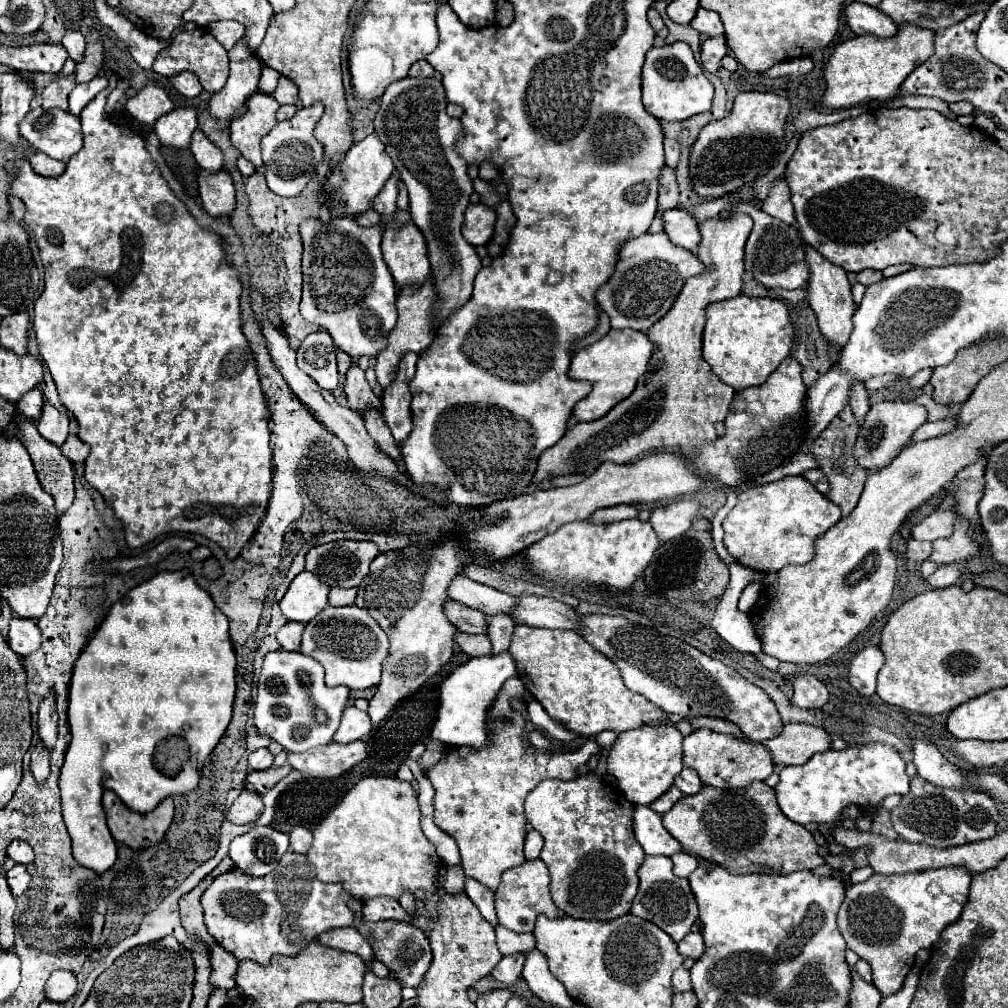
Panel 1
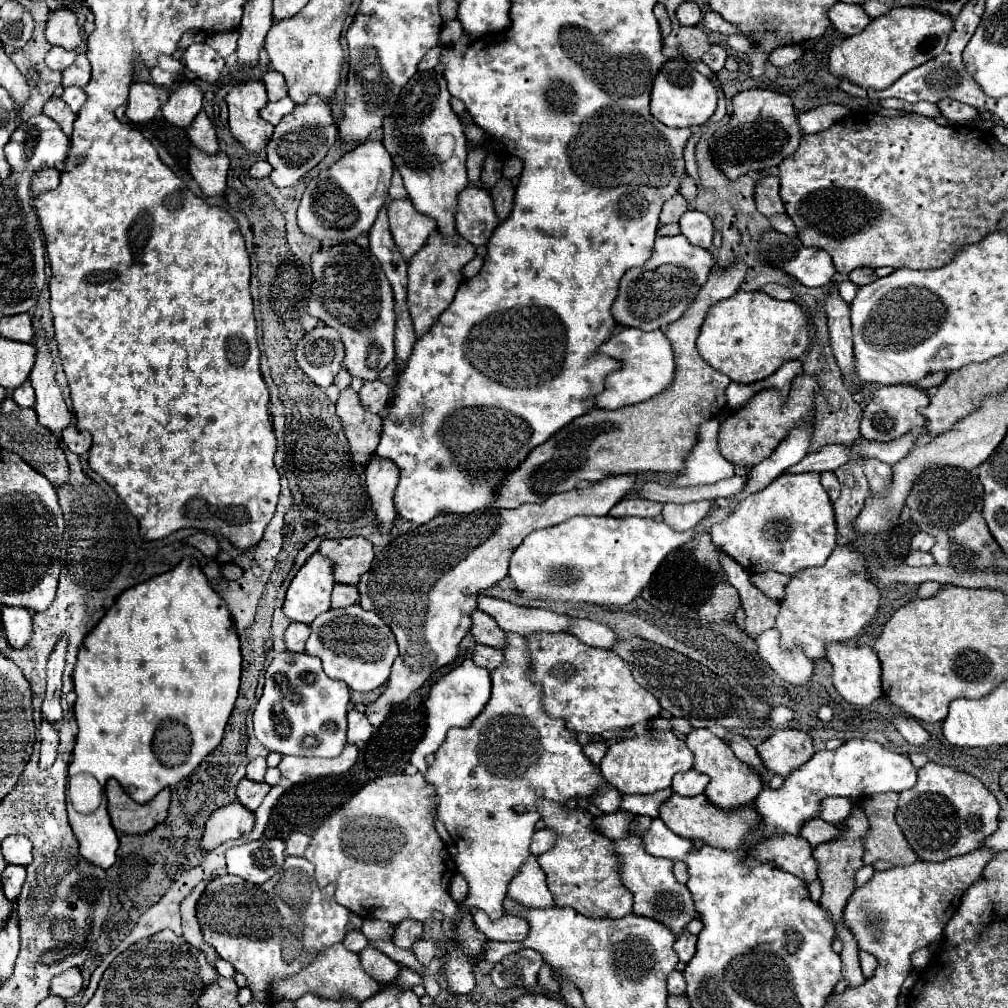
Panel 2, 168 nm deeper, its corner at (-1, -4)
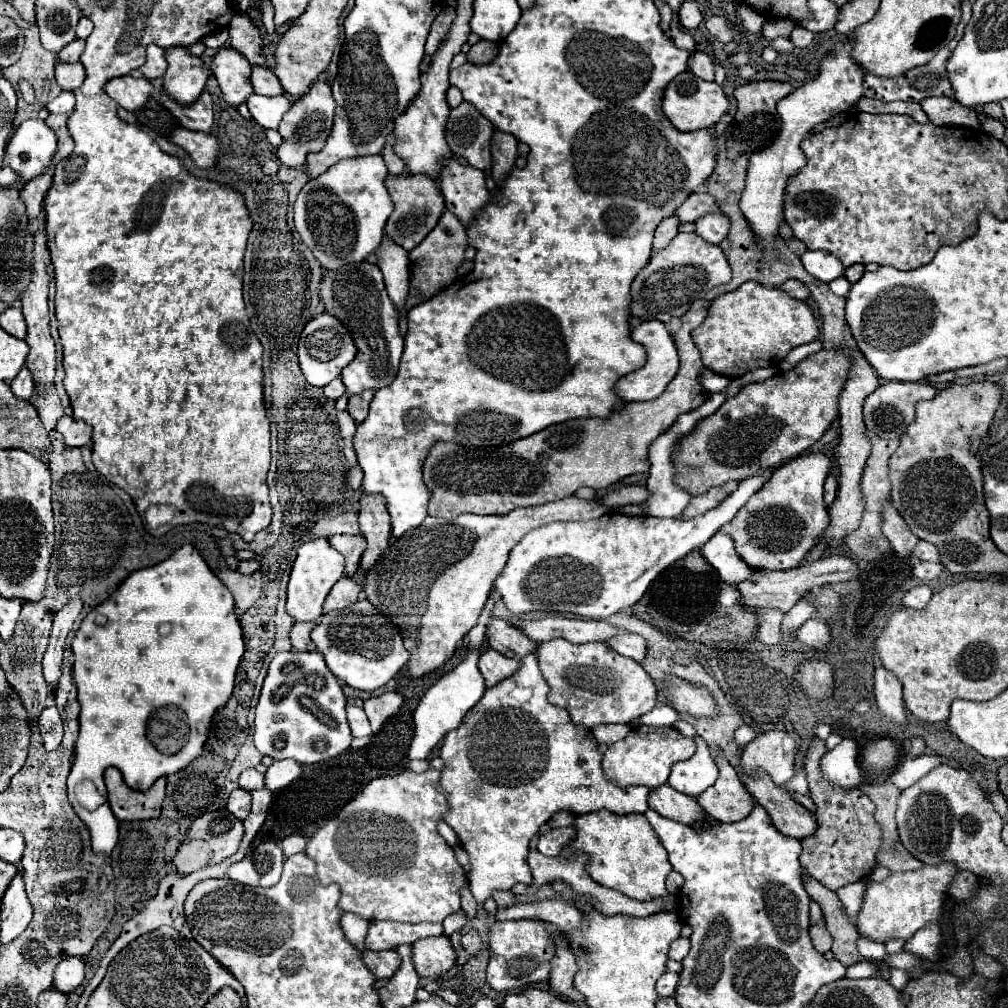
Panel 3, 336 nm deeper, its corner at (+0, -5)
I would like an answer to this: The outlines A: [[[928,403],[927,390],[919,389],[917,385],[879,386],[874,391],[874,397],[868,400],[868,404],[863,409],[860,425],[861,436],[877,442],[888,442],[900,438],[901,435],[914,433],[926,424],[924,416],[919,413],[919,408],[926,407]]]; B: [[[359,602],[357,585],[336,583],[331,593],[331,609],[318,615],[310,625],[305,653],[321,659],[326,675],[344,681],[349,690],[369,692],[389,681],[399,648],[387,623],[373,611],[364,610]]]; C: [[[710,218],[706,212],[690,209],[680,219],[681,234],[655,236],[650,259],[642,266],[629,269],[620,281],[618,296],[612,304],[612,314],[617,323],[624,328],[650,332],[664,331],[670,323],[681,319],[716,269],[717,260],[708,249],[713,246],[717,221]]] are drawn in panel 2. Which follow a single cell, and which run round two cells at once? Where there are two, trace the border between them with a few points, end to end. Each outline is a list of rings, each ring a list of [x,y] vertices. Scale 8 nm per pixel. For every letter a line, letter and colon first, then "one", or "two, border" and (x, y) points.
A: one
B: two, border (358, 604), (344, 606), (331, 608)
C: two, border (681, 234), (694, 244), (707, 249)

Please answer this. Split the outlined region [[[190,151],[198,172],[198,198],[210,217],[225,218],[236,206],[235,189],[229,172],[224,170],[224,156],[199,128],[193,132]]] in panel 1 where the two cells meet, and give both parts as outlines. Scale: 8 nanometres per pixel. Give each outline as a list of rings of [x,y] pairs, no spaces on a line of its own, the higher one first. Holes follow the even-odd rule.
[[[199,128],[193,132],[190,151],[195,159],[197,169],[211,175],[224,169],[224,156],[221,149],[211,143]]]
[[[200,169],[197,172],[198,198],[202,201],[203,210],[214,218],[231,215],[236,206],[236,191],[229,172],[224,169],[213,175]]]

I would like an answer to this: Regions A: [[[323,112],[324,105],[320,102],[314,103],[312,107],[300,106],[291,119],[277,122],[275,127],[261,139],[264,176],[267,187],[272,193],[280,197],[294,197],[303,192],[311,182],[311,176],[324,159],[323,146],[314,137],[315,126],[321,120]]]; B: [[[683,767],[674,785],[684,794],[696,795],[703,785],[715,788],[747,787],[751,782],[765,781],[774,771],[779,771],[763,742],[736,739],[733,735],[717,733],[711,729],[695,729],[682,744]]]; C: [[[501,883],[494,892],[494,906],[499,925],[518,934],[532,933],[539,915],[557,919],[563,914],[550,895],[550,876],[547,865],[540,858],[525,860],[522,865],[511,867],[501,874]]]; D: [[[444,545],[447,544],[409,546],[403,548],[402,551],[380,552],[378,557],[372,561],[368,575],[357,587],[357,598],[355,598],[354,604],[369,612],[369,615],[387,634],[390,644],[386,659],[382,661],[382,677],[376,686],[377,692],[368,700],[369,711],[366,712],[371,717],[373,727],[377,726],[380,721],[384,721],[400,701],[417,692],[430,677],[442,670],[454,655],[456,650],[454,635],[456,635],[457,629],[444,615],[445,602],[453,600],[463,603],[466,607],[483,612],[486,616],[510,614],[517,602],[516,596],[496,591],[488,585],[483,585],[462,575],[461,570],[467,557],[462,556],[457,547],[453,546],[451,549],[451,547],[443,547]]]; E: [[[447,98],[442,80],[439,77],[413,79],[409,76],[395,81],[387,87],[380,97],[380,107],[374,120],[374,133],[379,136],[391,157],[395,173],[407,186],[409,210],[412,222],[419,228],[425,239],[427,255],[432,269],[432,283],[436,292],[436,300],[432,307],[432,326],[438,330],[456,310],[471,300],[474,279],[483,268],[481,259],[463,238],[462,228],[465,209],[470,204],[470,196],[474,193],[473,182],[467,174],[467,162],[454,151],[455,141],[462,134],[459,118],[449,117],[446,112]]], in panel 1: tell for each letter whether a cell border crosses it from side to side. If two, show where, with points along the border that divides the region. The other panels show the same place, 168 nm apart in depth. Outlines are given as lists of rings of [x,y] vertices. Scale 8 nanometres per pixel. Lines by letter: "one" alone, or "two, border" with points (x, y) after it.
A: one
B: two, border (684, 768), (692, 768), (703, 784)
C: one
D: two, border (460, 573), (450, 581), (446, 588), (446, 593), (450, 599)
E: one

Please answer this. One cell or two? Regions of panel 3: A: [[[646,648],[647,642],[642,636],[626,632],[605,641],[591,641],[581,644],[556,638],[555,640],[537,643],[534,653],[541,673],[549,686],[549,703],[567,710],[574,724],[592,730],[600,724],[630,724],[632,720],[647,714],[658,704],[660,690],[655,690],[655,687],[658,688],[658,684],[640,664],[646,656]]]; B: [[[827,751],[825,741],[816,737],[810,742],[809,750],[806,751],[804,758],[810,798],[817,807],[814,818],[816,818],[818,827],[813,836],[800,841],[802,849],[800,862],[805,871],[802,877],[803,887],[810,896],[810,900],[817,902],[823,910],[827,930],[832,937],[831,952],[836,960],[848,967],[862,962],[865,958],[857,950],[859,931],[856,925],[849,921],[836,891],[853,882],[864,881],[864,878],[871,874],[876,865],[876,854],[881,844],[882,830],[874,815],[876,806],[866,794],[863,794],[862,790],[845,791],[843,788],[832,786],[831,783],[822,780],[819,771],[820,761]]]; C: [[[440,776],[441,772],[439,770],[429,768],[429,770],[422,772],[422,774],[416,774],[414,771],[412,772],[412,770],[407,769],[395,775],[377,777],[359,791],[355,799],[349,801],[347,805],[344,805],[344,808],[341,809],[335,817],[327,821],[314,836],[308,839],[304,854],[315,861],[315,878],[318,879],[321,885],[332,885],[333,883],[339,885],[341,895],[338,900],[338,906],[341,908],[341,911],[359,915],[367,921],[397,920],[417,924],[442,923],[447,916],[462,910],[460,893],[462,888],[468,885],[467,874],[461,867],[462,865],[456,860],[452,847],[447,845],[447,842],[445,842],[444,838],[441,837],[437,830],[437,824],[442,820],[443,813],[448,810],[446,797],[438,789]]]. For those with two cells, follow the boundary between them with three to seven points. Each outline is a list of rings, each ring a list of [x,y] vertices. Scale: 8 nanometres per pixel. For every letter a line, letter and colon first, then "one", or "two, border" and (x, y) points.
A: two, border (603, 643), (621, 654), (639, 663)
B: two, border (805, 874), (811, 875), (820, 883), (835, 891)
C: one

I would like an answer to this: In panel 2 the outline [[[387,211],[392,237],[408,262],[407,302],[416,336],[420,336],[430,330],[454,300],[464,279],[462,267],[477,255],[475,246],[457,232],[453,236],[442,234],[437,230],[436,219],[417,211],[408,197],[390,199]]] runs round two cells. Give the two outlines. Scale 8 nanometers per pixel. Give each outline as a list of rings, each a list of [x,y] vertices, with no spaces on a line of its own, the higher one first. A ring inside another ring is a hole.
[[[406,197],[388,201],[389,229],[405,262],[410,262],[419,249],[426,246],[432,233],[437,231],[436,219],[414,208]]]
[[[437,230],[432,233],[426,246],[412,256],[407,268],[407,302],[416,336],[430,330],[432,324],[436,323],[442,312],[450,306],[461,280],[464,279],[462,267],[476,255],[475,246],[459,233],[447,236]]]

